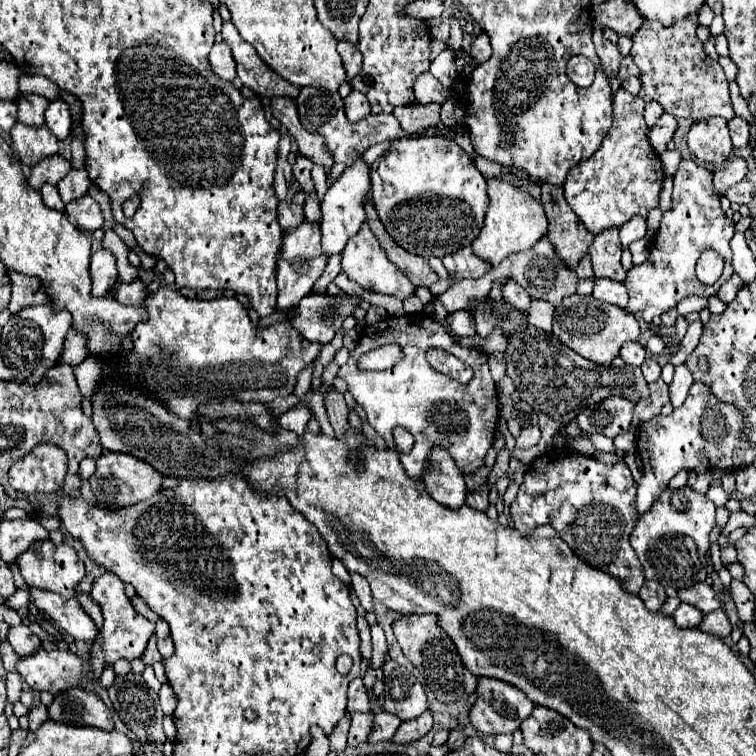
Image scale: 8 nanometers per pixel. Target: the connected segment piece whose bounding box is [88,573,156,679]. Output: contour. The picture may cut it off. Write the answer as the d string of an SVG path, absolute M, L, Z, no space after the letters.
M106 573L106 575L100 575L94 585L92 585L92 591L90 595L100 603L102 607L102 615L104 615L104 627L92 647L92 657L94 657L94 663L92 663L92 669L90 669L90 675L88 679L94 679L94 677L100 677L102 673L102 667L104 663L114 663L118 661L120 657L124 659L134 659L134 657L140 657L146 649L146 643L148 639L154 635L154 623L148 621L146 617L142 617L134 607L132 607L132 601L126 597L124 593L124 583L112 575L112 573Z

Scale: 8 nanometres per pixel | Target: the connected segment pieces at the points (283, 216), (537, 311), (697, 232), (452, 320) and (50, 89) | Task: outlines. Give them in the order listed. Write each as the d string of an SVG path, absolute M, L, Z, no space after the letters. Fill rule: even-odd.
M298 193L294 199L280 201L280 205L278 205L278 223L282 225L282 229L288 231L288 229L294 229L294 227L302 225L302 221L304 221L302 203L304 203L302 193Z
M532 299L528 307L528 323L536 329L552 333L552 319L554 319L554 305L544 299Z
M694 159L682 161L674 175L672 207L668 213L662 215L660 231L650 243L650 257L642 265L632 267L624 281L630 295L626 311L640 313L642 319L650 323L664 311L674 309L684 297L714 295L720 289L720 285L734 275L730 251L732 235L734 235L734 221L728 219L726 213L720 209L720 199L712 191L712 173ZM706 249L716 251L724 257L724 275L714 285L704 285L696 277L696 261Z
M454 311L454 313L448 313L448 315L446 315L446 323L450 325L450 329L452 329L456 335L462 335L462 337L476 335L474 323L472 323L472 317L468 315L468 311Z
M23 74L20 77L20 95L37 94L44 96L50 101L58 99L60 89L56 87L56 83L52 83L50 79L44 79L40 75Z

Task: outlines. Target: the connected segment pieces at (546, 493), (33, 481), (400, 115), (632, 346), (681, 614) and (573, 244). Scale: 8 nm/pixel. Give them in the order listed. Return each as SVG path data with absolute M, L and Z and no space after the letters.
M566 447L550 449L530 463L510 511L514 527L522 535L530 535L542 525L554 527L576 557L616 577L624 591L636 595L644 585L644 573L628 541L636 523L634 499L636 483L626 463L604 465L594 457L584 457Z
M44 443L20 457L10 473L10 485L20 493L60 491L66 477L66 455L60 447Z
M420 105L420 107L396 107L396 119L406 133L420 133L440 121L440 105Z
M626 343L620 351L620 357L624 359L624 363L628 365L642 365L644 357L646 357L646 351L640 343Z
M680 603L680 607L672 613L672 619L678 627L698 627L702 613L688 603Z
M542 185L542 205L550 221L548 239L552 241L556 255L564 259L570 271L574 271L580 259L588 255L594 235L584 231L580 219L576 219L576 213L568 207L562 187Z

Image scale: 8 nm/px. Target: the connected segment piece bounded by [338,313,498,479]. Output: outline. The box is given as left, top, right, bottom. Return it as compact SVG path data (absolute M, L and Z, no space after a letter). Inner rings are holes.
M420 313L420 315L388 317L384 321L368 325L362 337L358 339L356 347L350 351L348 363L338 369L338 377L346 381L352 397L366 411L368 423L386 441L386 445L398 453L406 473L412 479L422 479L426 463L430 463L428 453L434 447L446 449L454 457L458 469L464 475L472 475L476 469L484 467L484 457L486 451L492 447L498 423L498 397L496 397L496 385L488 369L488 357L478 349L456 345L448 335L446 327L438 319ZM386 343L398 343L404 347L406 357L402 359L402 363L386 371L362 371L358 367L358 359L364 353ZM428 347L446 349L448 353L456 355L466 365L470 365L474 371L472 381L464 385L434 371L424 359ZM398 425L406 427L414 435L416 443L408 455L400 453L394 441L390 441L390 433Z

